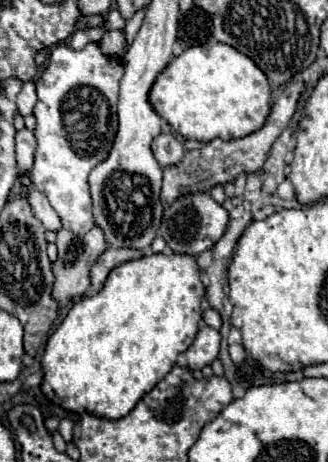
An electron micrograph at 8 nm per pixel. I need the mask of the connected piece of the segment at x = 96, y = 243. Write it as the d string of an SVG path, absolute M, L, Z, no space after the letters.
M94 226L84 236L78 236L66 228L60 228L56 232L56 246L58 246L58 258L56 258L56 262L52 262L54 300L58 302L58 308L64 308L72 298L84 296L88 292L88 288L90 288L90 266L108 248L108 242L104 240L104 234L98 226Z

